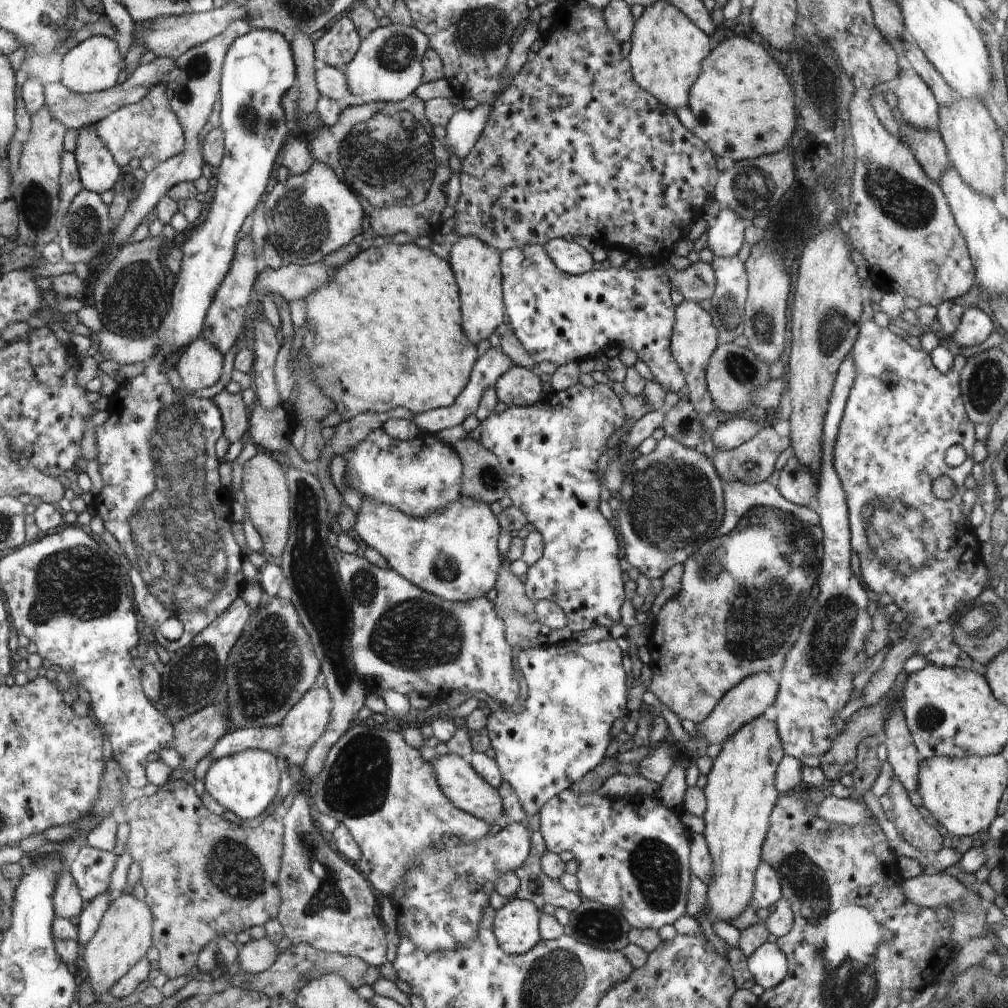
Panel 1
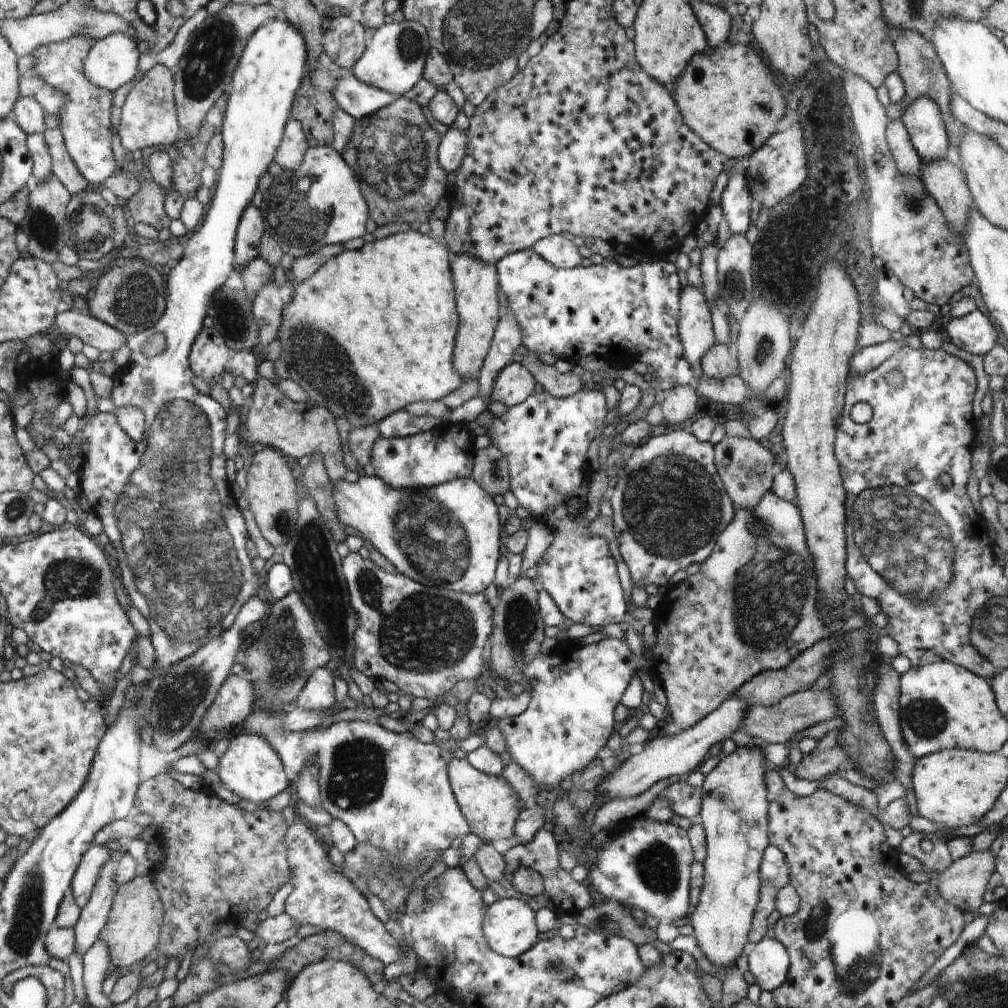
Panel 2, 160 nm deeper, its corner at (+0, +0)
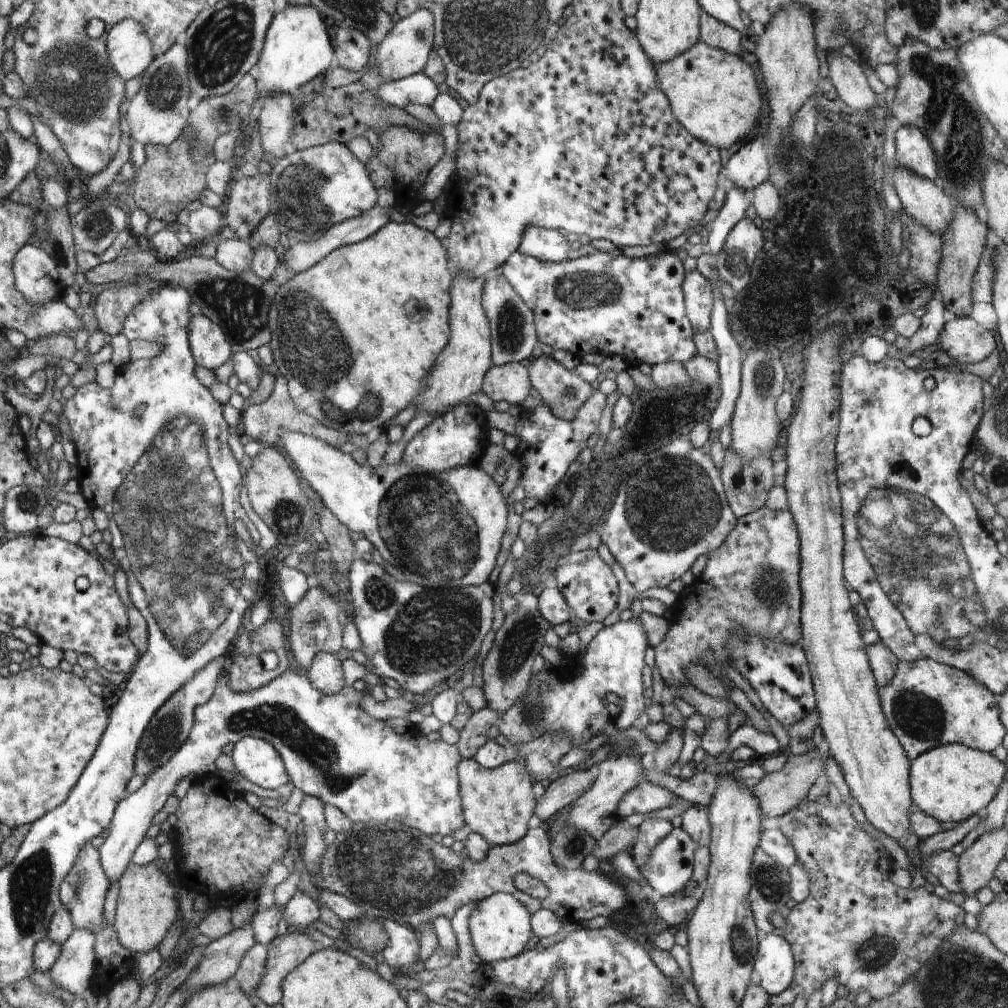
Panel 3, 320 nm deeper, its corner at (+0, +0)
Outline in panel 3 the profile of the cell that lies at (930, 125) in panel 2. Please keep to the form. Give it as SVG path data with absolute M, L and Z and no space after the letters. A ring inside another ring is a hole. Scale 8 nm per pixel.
M902 125L896 132L896 164L914 175L938 182L935 152L921 129L914 125Z

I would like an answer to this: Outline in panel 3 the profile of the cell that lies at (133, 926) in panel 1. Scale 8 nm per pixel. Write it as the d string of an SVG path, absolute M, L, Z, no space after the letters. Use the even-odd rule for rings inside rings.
M131 862L120 878L120 889L115 914L115 929L118 940L135 953L154 950L166 936L168 928L176 920L178 900L174 896L174 886L168 876L154 863L136 866Z

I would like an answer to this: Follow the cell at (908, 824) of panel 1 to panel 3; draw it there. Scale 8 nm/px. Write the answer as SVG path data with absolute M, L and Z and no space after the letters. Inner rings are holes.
M948 849L922 861L921 871L932 872L950 893L961 892L964 894L965 890L961 887L959 879L958 859L959 856Z

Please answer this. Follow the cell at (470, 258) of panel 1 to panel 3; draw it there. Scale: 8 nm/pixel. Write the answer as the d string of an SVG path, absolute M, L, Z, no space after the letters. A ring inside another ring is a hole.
M467 274L454 276L454 340L449 340L450 348L442 351L442 364L438 364L438 372L426 380L422 396L417 396L417 401L411 403L407 411L409 416L421 413L442 415L444 410L480 392L484 386L484 378L494 365L491 326L482 304L485 280Z

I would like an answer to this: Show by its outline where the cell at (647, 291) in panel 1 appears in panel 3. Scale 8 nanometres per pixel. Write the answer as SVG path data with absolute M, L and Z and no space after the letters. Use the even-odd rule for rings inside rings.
M516 250L502 265L502 274L532 311L539 342L556 350L566 350L580 361L584 354L598 352L606 357L622 356L629 366L646 362L653 367L669 361L683 366L696 355L693 328L684 314L682 302L684 268L672 250L640 258L598 251L560 262L539 261Z

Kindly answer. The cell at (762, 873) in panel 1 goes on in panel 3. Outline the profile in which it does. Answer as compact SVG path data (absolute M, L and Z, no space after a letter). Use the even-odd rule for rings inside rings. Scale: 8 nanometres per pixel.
M780 827L764 829L760 835L759 847L784 868L789 869L798 862L793 844L783 835Z

